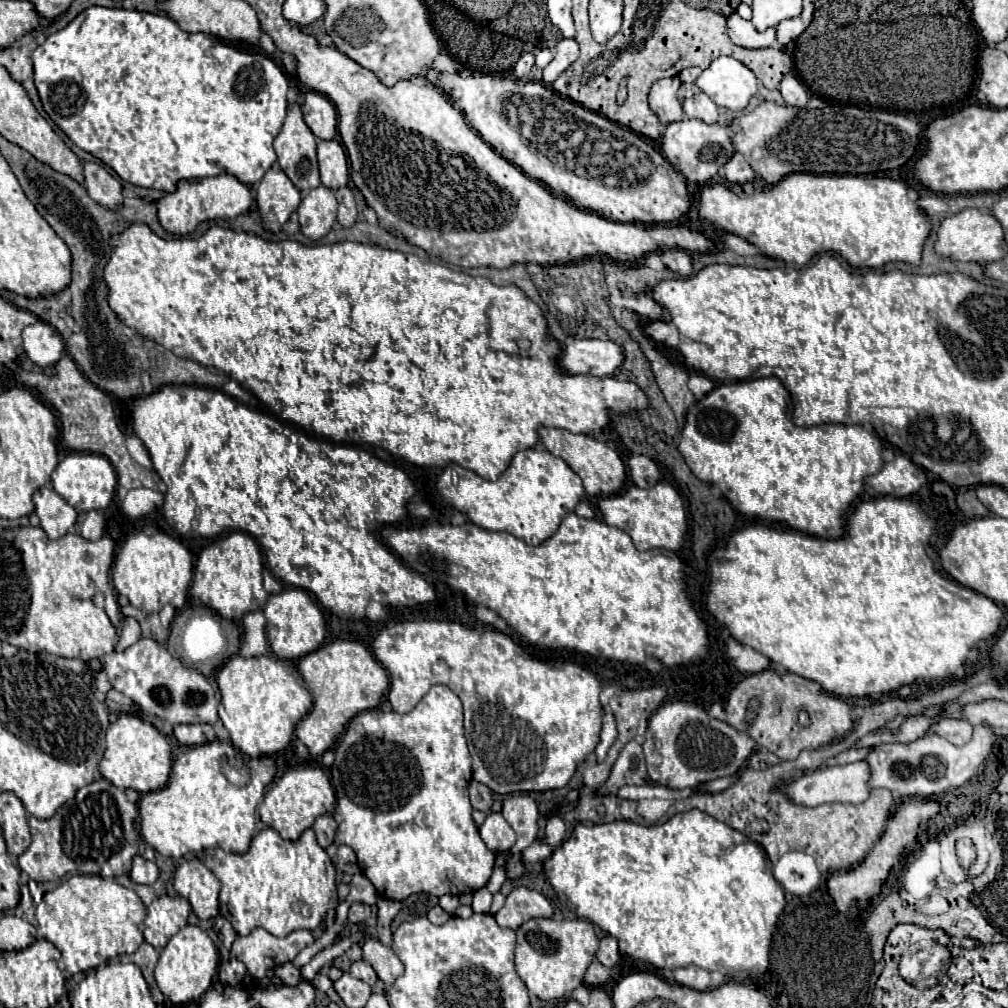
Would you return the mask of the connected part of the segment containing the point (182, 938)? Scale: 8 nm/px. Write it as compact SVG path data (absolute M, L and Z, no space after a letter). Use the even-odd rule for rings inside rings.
M186 925L180 929L168 945L162 949L158 965L154 969L154 979L158 989L172 1001L172 1003L188 1003L188 1001L200 1001L206 989L210 989L212 979L218 969L218 949L212 943L212 939L196 925Z

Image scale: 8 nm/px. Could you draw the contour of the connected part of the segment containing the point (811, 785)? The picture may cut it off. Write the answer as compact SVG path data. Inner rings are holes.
M856 761L856 763L848 763L848 765L836 765L836 767L824 767L812 773L806 773L798 779L794 779L790 785L786 785L786 793L788 797L798 803L798 805L808 805L808 807L816 807L822 803L832 803L832 801L840 801L840 803L864 803L870 795L870 787L868 787L868 779L870 779L870 765L868 761Z

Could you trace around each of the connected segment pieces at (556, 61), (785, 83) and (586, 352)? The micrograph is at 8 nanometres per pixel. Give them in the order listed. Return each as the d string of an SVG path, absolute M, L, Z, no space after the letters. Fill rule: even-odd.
M562 39L562 41L554 47L554 59L546 65L542 81L544 81L546 85L554 83L576 59L578 59L578 43L576 43L574 39Z
M790 71L782 81L780 81L780 85L778 85L778 89L780 89L780 93L782 93L782 97L784 97L784 101L786 101L786 105L792 105L792 107L806 107L806 103L808 103L808 91L806 91L806 87L804 87L804 83L798 79L798 75L794 73L794 71Z
M576 339L564 347L560 365L572 375L606 377L624 363L624 349L614 341Z

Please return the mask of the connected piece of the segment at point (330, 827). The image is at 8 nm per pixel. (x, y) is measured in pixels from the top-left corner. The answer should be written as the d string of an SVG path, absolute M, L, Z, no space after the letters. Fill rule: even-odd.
M322 815L316 819L314 823L314 833L316 833L316 839L318 839L318 845L322 849L326 849L328 845L334 843L334 835L336 835L336 821L332 815Z

